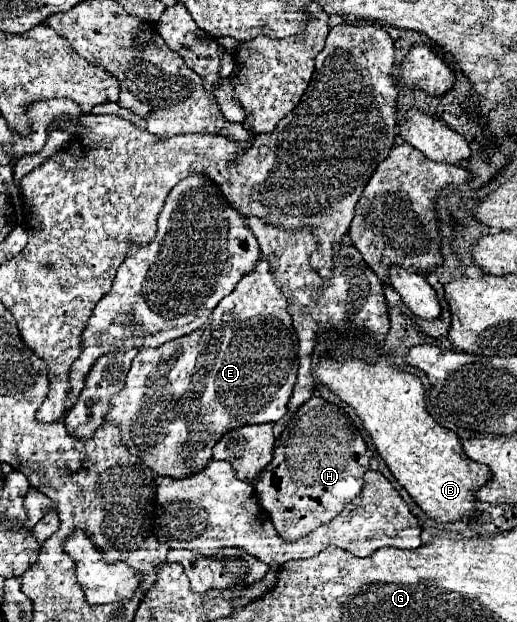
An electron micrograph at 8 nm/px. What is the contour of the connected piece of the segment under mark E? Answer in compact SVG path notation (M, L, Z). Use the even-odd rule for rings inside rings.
M262 256L256 264L256 268L252 272L248 272L234 288L232 294L228 294L224 300L220 300L218 308L214 308L214 312L210 314L210 320L198 330L192 332L190 336L180 336L178 340L170 340L158 348L140 348L132 368L126 376L126 384L124 388L112 396L112 412L106 414L106 420L112 420L118 424L120 432L122 432L122 442L130 448L132 454L140 456L152 470L156 470L156 474L160 476L170 476L170 478L186 478L192 476L196 472L200 472L204 468L204 464L210 460L212 456L212 446L222 438L224 432L244 426L244 424L264 424L264 422L278 422L284 414L286 414L286 404L292 396L294 384L296 384L296 372L298 372L298 338L296 332L292 328L292 318L288 314L288 302L286 298L278 292L274 278L268 270L268 260Z

